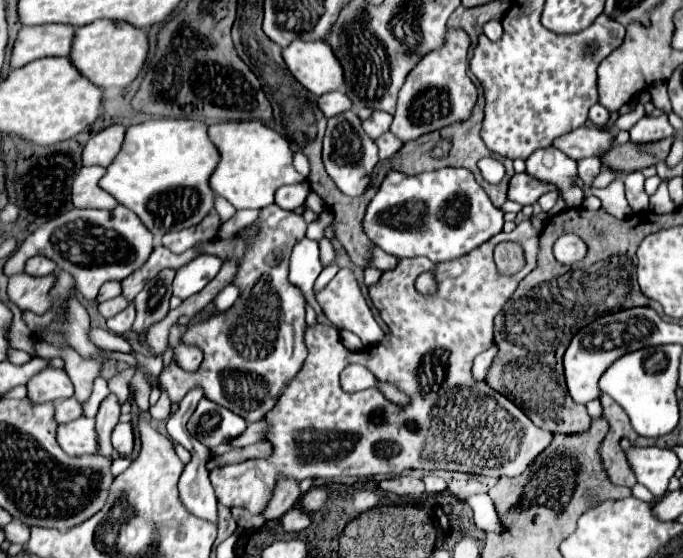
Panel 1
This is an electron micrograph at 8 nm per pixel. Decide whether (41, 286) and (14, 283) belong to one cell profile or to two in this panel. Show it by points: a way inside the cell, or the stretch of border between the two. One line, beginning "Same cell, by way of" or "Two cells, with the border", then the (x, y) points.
Same cell, by way of (28, 282)

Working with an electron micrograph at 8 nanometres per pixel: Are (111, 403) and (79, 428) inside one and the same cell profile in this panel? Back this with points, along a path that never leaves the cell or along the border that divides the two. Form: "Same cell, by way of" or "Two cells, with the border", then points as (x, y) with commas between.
Two cells, with the border (95, 418), (95, 428), (97, 438), (99, 439), (98, 452)

